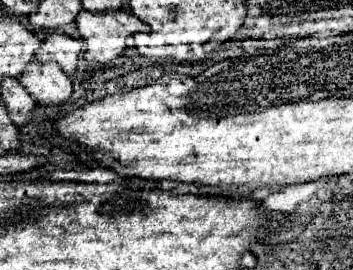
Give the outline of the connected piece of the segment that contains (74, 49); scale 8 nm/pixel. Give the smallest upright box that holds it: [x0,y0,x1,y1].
[35,32,87,78]

